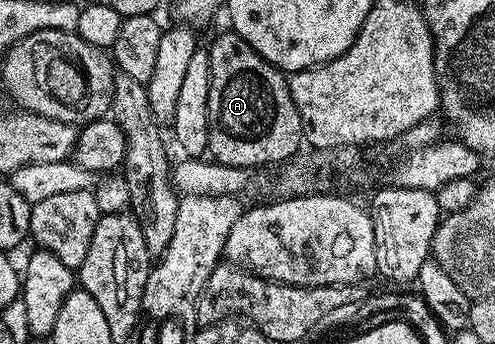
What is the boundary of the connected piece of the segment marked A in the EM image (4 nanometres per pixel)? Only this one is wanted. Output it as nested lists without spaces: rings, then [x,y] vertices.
[[[225,29],[208,44],[210,53],[209,154],[226,167],[253,169],[290,159],[304,143],[304,124],[290,96],[287,76],[273,67],[244,37]]]

